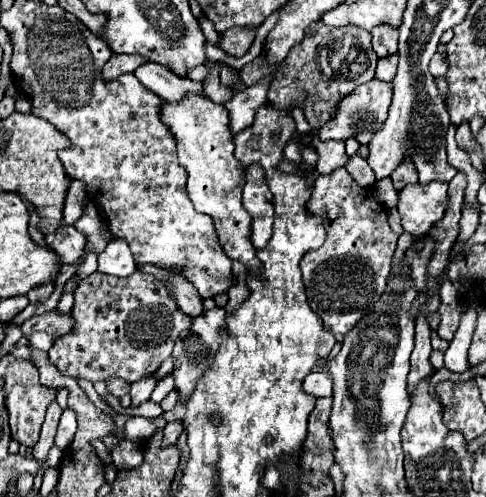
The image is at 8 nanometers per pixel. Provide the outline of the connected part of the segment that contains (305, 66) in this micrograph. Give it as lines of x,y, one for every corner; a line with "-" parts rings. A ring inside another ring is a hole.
319,20
317,24
309,26
309,32
305,32
303,42
293,46
283,62
269,64
263,52
253,62
245,64
239,70
239,76
247,86
257,84
257,80
265,76
271,76
271,84
267,92
269,104
281,110
289,106
291,108
299,106
305,112
311,130
319,130
333,118
339,100
349,96
361,84
375,78
375,68
379,58
373,52
369,36
371,36
369,32
357,26
327,28

